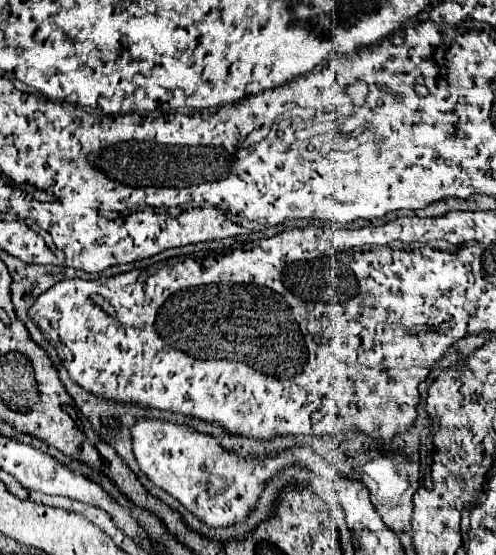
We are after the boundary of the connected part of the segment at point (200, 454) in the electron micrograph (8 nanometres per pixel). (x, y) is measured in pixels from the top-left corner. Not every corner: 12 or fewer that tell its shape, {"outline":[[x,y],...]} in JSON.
{"outline":[[148,419],[134,425],[140,469],[198,521],[244,523],[290,449],[264,461]]}

